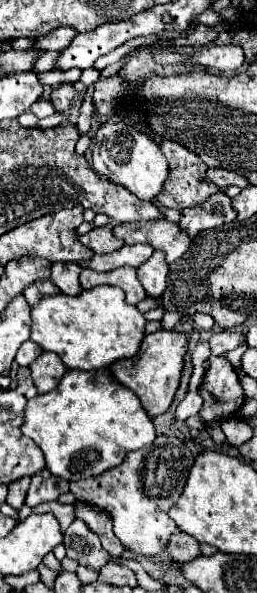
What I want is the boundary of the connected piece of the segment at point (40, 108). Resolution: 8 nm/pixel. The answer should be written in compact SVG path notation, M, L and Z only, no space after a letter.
M38 100L38 102L34 102L32 104L32 114L34 116L38 116L38 118L46 118L46 116L50 116L50 114L54 114L54 108L52 108L52 104L48 102L48 100Z

